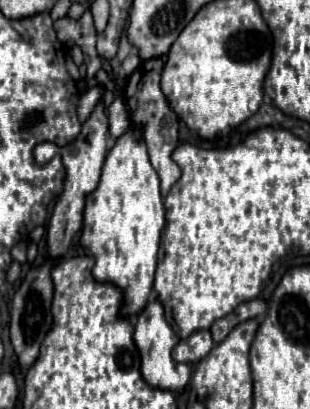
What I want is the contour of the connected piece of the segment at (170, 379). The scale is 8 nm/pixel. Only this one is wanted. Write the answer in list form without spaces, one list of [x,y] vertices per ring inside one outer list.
[[[151,295],[151,299],[145,305],[145,309],[139,313],[137,323],[135,323],[135,331],[133,331],[133,339],[135,339],[135,345],[139,347],[139,353],[141,353],[143,379],[149,385],[159,387],[159,389],[167,389],[167,391],[177,391],[177,389],[183,389],[189,383],[191,367],[187,363],[177,363],[171,357],[171,351],[179,343],[179,339],[173,333],[173,329],[169,327],[169,323],[165,321],[163,305],[155,295]]]

